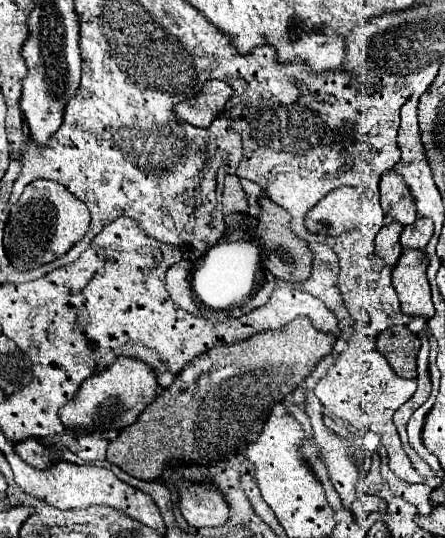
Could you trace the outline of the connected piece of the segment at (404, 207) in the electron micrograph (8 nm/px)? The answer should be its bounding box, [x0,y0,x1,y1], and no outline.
[379,171,417,225]

